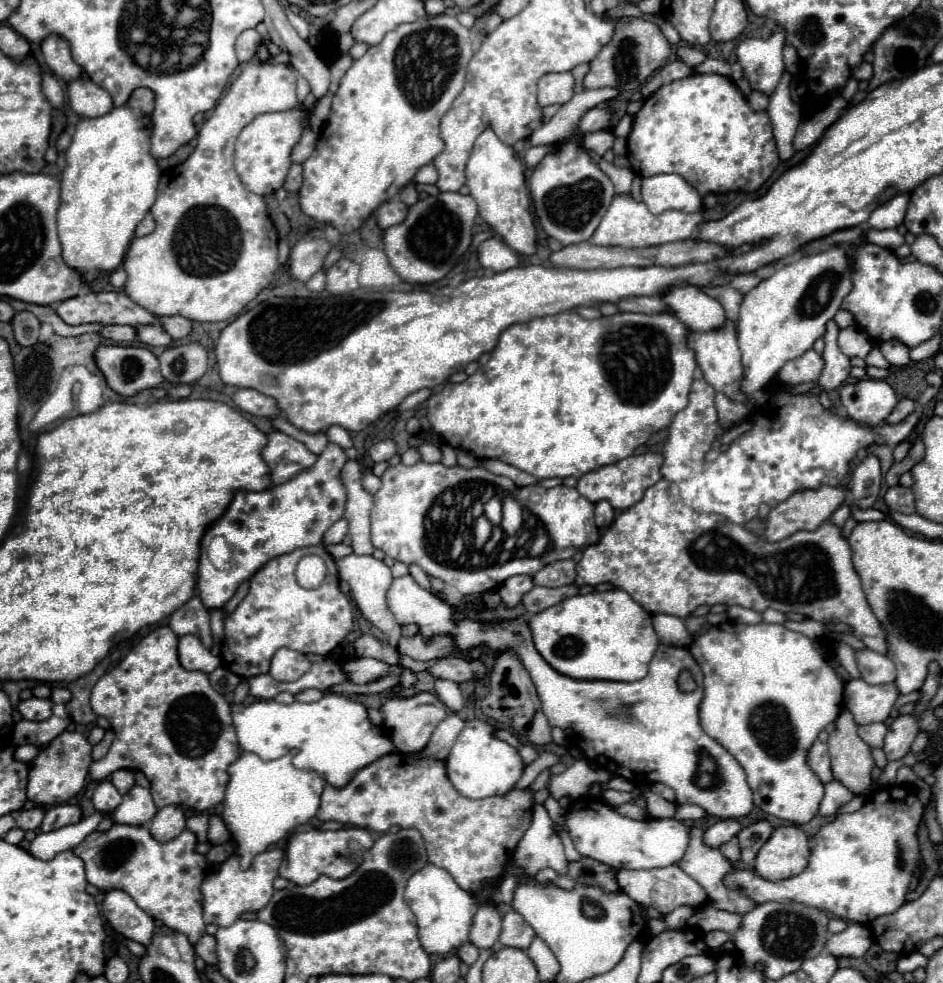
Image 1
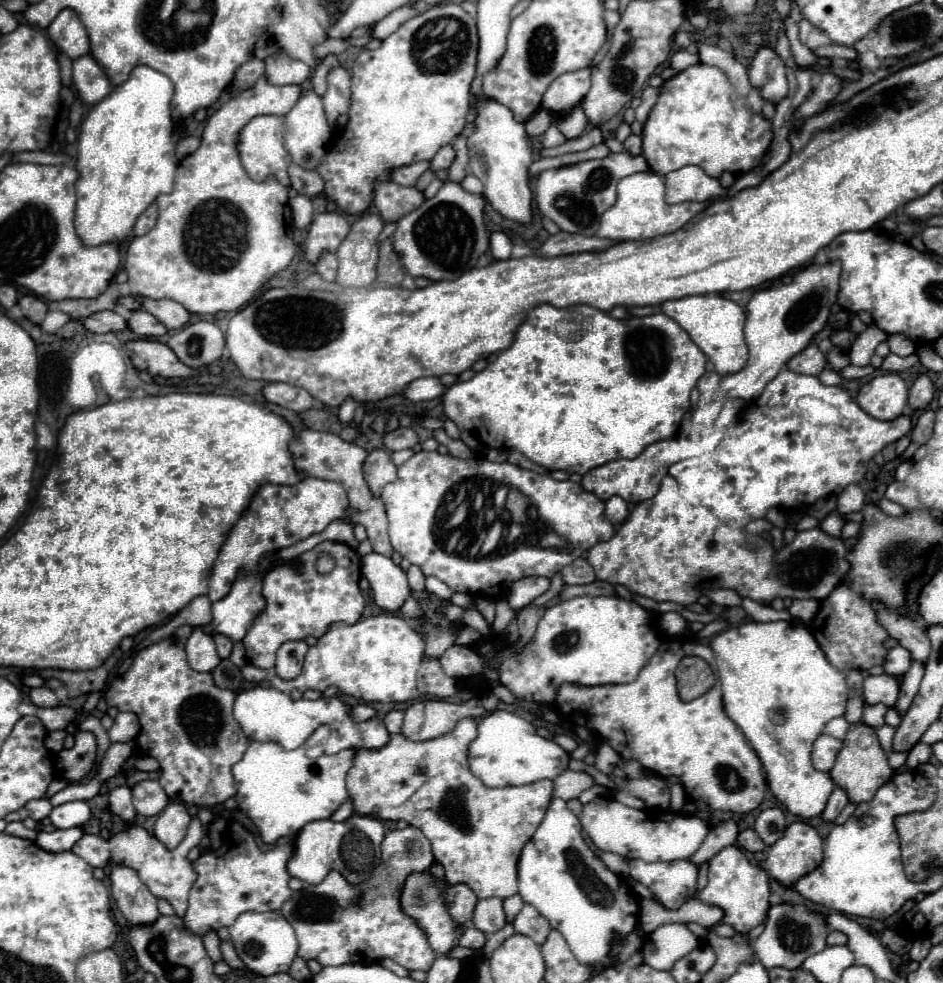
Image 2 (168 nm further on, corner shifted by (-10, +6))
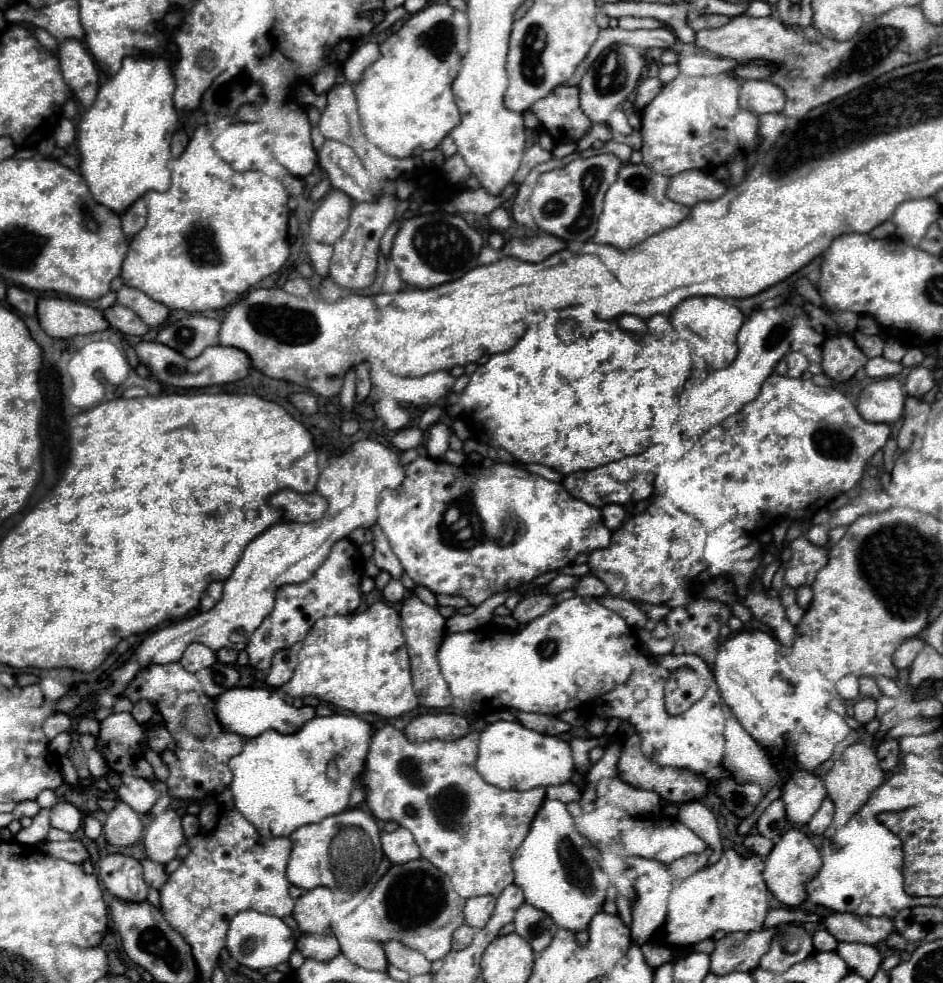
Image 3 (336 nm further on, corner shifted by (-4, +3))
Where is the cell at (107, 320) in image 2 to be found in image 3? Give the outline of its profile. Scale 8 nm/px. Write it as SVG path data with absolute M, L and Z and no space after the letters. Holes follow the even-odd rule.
M42 296L38 300L38 320L42 330L54 338L92 334L108 328L100 310L58 296Z

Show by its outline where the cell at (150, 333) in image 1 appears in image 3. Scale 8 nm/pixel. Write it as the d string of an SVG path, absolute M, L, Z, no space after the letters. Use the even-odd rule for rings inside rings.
M120 304L106 308L104 318L108 320L108 324L112 328L116 328L128 336L142 336L148 332L148 326L132 310L128 310L126 306L120 306Z

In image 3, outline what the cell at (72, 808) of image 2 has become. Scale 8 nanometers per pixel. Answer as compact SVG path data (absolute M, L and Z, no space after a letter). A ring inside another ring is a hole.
M58 802L50 810L50 822L52 828L66 830L66 832L76 832L82 824L82 812L70 802Z

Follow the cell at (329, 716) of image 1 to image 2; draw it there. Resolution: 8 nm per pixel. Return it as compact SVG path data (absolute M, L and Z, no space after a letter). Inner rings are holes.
M252 687L236 695L234 701L234 717L238 719L244 735L252 741L272 741L282 749L298 749L304 741L322 725L330 727L330 737L322 745L324 755L334 755L344 749L360 751L360 749L382 749L390 741L390 733L382 725L382 719L374 717L362 723L352 719L352 707L346 705L338 697L322 697L316 701L300 699L292 701L288 693L274 691L272 687Z

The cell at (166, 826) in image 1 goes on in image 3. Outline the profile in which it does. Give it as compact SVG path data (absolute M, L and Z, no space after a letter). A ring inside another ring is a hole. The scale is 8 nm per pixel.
M166 810L156 816L144 830L146 856L158 864L168 864L172 858L176 858L178 846L184 840L186 838L182 832L180 816L174 810Z

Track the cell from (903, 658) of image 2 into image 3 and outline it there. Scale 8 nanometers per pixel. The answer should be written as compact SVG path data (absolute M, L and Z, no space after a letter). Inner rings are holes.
M910 638L908 642L904 642L902 646L898 646L896 654L894 654L894 666L898 670L902 668L908 668L912 664L912 660L916 658L916 654L922 650L924 642L920 638Z

